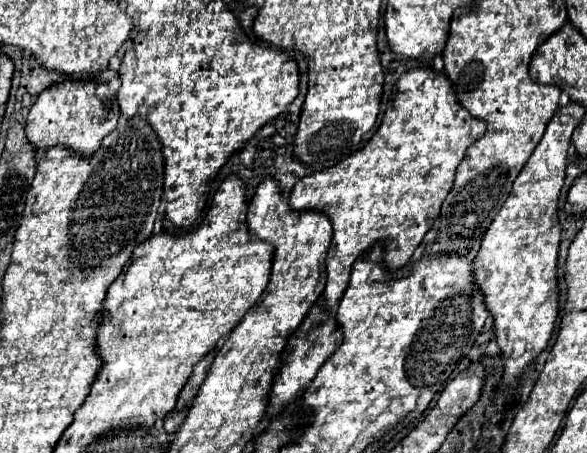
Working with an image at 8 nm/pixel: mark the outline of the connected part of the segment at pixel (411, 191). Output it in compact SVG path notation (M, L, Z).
M416 67L404 73L396 83L396 93L388 103L384 119L378 131L370 137L370 141L358 149L348 159L336 163L336 167L312 173L302 177L290 195L290 207L294 209L314 209L322 211L330 217L334 227L334 237L326 257L326 289L324 289L324 305L336 305L344 287L348 285L348 275L352 271L352 263L356 257L366 251L374 241L384 241L384 265L388 271L404 267L414 249L420 245L428 229L440 215L440 207L454 185L456 167L464 159L466 149L478 141L486 131L486 125L472 117L468 109L460 105L458 95L452 91L452 83L444 75L444 71L434 71L430 67Z

